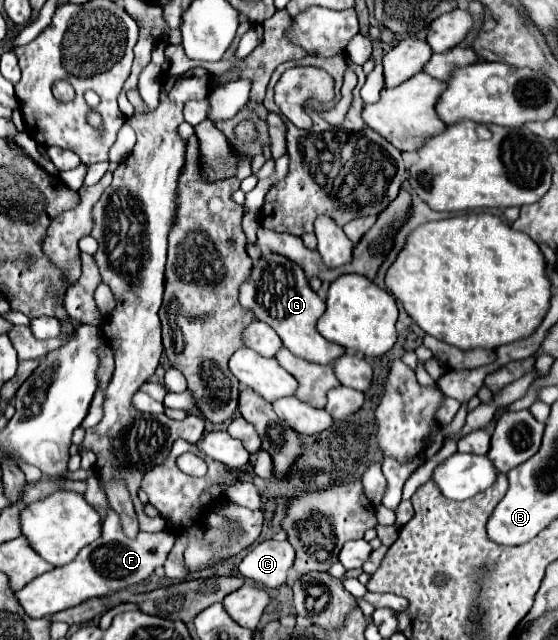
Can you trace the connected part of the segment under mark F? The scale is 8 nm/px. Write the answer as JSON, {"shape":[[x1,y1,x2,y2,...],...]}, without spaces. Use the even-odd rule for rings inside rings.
{"shape":[[96,476,88,478,88,490,86,490,86,500,92,506,102,506,106,510,106,520,104,520,104,530,102,530,102,538,98,538,96,542,92,542,90,546,84,546,84,550,80,550,80,554,66,566,54,568,50,572,44,572,42,576,34,578,28,586,24,586,22,590,16,592,16,598,20,600,22,608,26,610,28,616,32,618,44,618,44,616,52,616,60,610,72,608,82,604,84,600,90,598,102,598,102,596,110,596,118,590,124,590,132,584,138,584,146,578,152,576,152,572,164,564,168,552,174,546,174,538,168,532,138,532,136,538,128,538,122,532,120,526,120,516,112,510,104,490,100,488,100,482]]}

